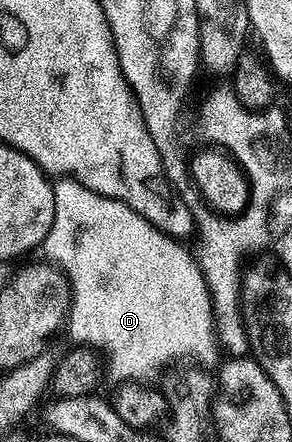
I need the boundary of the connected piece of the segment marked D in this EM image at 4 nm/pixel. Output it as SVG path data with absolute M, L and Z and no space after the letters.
M64 177L62 180L56 181L54 183L55 187L55 211L53 212L53 228L49 228L49 236L47 239L44 240L42 244L42 249L44 251L47 250L46 257L50 259L54 265L58 266L60 270L63 271L63 275L67 277L67 282L71 286L71 309L67 312L67 320L65 323L65 334L67 330L67 334L69 337L72 338L72 343L78 344L80 347L83 348L90 348L92 351L98 352L100 355L101 353L104 354L105 357L107 357L107 366L105 362L105 370L107 373L107 370L109 373L112 374L113 377L116 378L117 381L119 381L119 384L147 384L150 383L152 380L151 378L155 378L158 376L159 373L162 372L163 369L166 368L166 366L171 366L174 364L174 362L196 362L196 367L199 368L207 368L203 366L211 366L214 364L215 361L218 363L220 361L219 358L219 345L221 345L220 339L217 337L217 333L215 331L215 313L213 312L213 308L211 307L211 290L207 286L207 277L203 274L203 268L202 265L197 261L196 255L195 258L193 255L190 254L189 251L186 250L184 243L182 241L176 240L171 238L167 234L162 234L161 231L159 231L156 226L153 224L149 224L149 220L145 220L140 214L137 212L133 212L133 208L129 208L126 206L124 202L118 202L117 200L113 200L109 196L101 196L97 192L93 192L89 188L85 188L82 184L79 182L76 182L73 178Z

